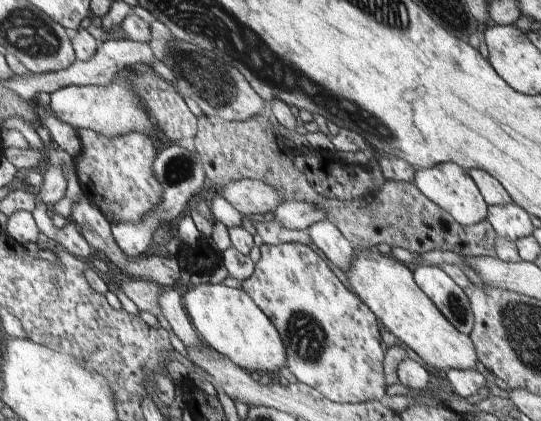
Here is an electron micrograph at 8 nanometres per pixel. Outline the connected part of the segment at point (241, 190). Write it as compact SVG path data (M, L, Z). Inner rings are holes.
M245 178L221 189L222 197L246 217L263 218L268 213L274 213L275 209L287 200L277 188L261 180Z

